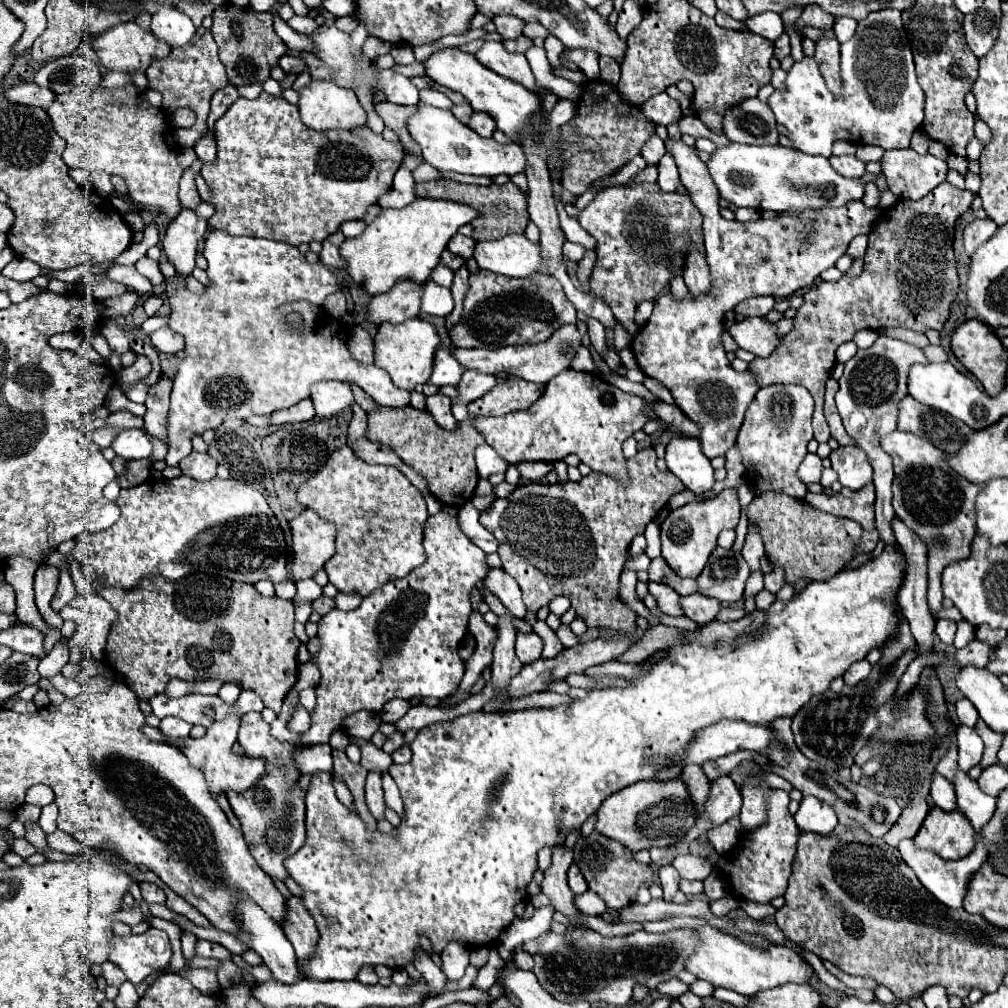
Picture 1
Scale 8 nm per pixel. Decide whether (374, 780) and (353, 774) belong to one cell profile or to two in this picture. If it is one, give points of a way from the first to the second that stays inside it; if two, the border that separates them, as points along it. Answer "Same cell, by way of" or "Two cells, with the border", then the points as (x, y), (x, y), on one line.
Two cells, with the border (368, 772), (364, 788), (365, 803), (369, 808), (370, 814), (378, 821)

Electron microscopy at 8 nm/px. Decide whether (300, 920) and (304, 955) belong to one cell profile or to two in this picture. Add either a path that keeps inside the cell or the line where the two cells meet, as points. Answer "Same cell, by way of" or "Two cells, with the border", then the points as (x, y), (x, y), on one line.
Same cell, by way of (306, 947)

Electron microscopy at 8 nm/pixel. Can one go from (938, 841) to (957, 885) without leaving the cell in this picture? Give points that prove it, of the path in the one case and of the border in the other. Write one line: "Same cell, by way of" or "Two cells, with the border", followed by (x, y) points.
Two cells, with the border (913, 838), (917, 847), (930, 849), (945, 859), (957, 860), (964, 859), (973, 852), (976, 838), (979, 837)

